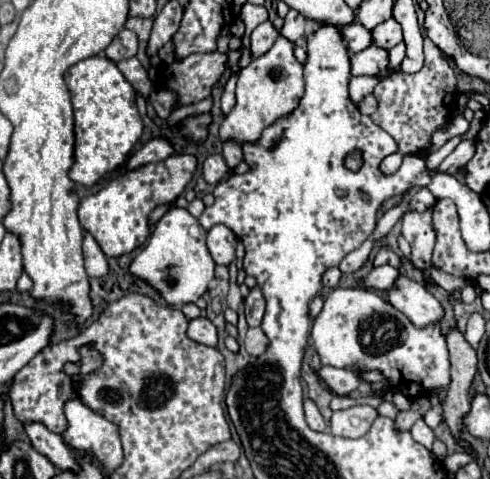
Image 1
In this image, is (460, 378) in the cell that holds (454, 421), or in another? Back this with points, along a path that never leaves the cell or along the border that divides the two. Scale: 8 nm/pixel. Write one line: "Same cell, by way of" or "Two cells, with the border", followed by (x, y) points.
Same cell, by way of (453, 400)

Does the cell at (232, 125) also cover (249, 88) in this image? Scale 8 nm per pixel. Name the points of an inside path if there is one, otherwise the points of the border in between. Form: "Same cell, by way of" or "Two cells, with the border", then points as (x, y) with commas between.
Same cell, by way of (249, 118)

